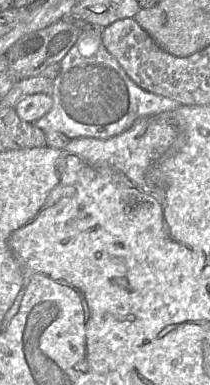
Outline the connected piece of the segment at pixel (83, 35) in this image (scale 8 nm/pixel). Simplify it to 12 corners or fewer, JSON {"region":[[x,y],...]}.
{"region":[[84,23],[43,132],[108,139],[178,101],[139,87]]}

